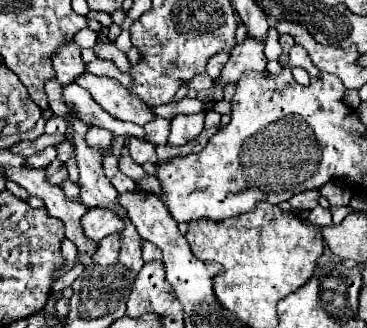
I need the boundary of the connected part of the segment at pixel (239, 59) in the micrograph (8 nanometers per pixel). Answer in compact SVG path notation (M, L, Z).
M246 39L242 45L236 45L230 51L230 61L224 65L220 77L212 81L212 87L228 87L236 85L240 77L246 71L264 71L266 69L266 55L264 55L264 43L254 43L252 39Z

